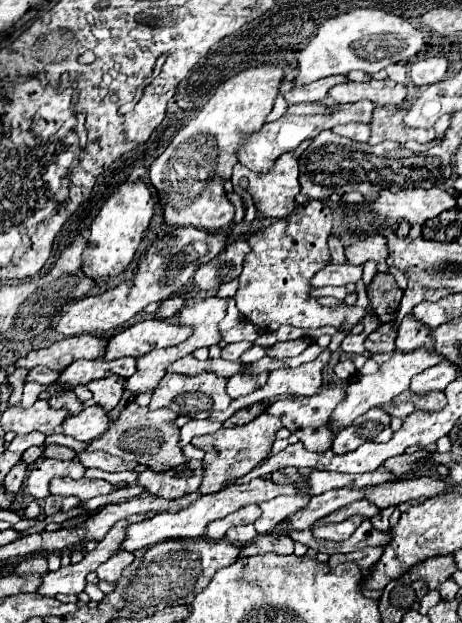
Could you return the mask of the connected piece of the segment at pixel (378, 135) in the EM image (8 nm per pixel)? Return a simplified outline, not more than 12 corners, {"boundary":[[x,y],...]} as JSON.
{"boundary":[[375,108],[369,144],[383,140],[429,144],[433,128],[409,130],[403,126],[405,110]]}

